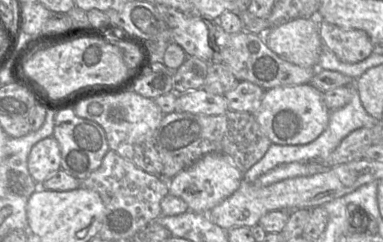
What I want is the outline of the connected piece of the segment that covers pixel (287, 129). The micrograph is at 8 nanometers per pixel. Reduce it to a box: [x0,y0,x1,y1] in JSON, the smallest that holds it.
[253,84,330,145]

